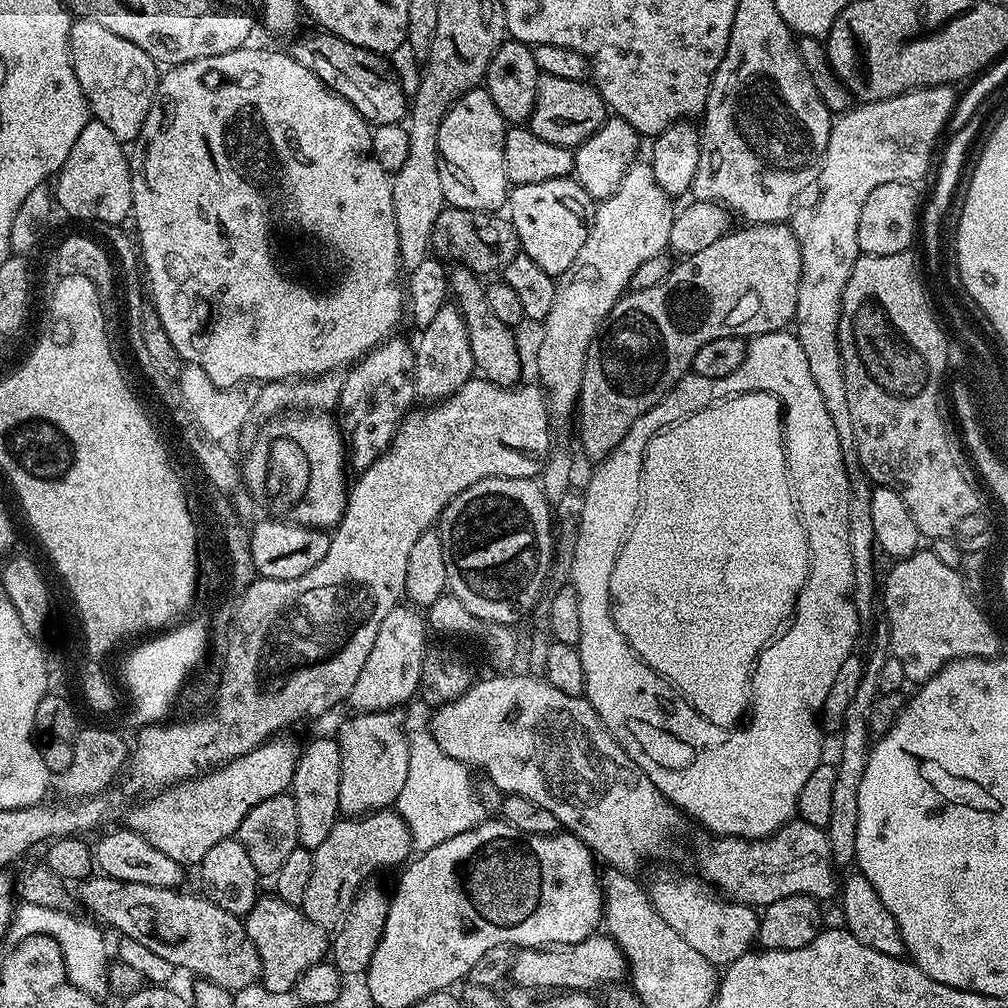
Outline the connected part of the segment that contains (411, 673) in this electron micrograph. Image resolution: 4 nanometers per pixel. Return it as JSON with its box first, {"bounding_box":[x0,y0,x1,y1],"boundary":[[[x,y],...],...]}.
{"bounding_box":[347,602,430,713],"boundary":[[[401,602],[397,604],[390,614],[386,614],[382,626],[378,626],[378,638],[374,638],[374,646],[370,650],[370,658],[366,658],[366,666],[362,666],[362,674],[358,674],[358,682],[354,682],[354,690],[349,694],[347,703],[353,704],[357,713],[362,712],[390,712],[399,709],[400,704],[404,704],[412,695],[420,692],[420,675],[424,658],[429,651],[428,634],[430,635],[429,625],[425,617],[419,616],[415,607]]]}

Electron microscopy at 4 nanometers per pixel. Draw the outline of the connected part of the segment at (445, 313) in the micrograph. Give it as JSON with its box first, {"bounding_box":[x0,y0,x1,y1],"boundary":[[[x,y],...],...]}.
{"bounding_box":[414,303,474,402],"boundary":[[[446,303],[442,310],[438,310],[434,322],[423,328],[419,335],[420,341],[415,341],[414,344],[414,382],[417,397],[424,402],[447,400],[474,376],[474,361],[464,314],[455,303]]]}

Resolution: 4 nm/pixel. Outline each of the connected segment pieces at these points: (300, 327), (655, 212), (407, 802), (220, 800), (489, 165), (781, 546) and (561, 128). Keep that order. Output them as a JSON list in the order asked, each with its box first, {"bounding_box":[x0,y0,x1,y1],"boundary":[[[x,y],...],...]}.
[{"bounding_box":[130,47,406,388],"boundary":[[[252,47],[177,64],[159,77],[153,104],[140,131],[140,165],[136,164],[132,172],[130,216],[136,219],[136,236],[140,239],[138,260],[146,288],[148,284],[152,291],[151,307],[166,330],[166,338],[174,342],[181,361],[206,370],[210,382],[220,388],[235,388],[245,382],[324,378],[335,368],[344,370],[355,364],[371,348],[393,335],[399,329],[396,327],[400,319],[406,316],[393,177],[372,157],[372,128],[368,121],[362,119],[353,104],[333,88],[327,88],[287,51]]]},{"bounding_box":[536,162,674,424],"boundary":[[[637,162],[630,166],[626,178],[622,178],[622,186],[610,194],[610,198],[599,201],[595,205],[592,223],[588,225],[588,237],[582,242],[582,250],[578,250],[578,258],[570,262],[570,266],[559,277],[554,306],[550,306],[550,314],[542,321],[544,333],[540,336],[540,345],[536,348],[536,372],[540,375],[544,395],[548,397],[548,414],[553,421],[564,424],[573,419],[578,408],[582,374],[586,366],[586,354],[590,350],[590,342],[600,329],[600,324],[610,314],[610,310],[629,291],[634,270],[642,266],[650,258],[661,255],[668,248],[670,226],[674,215],[673,197],[666,195],[662,186],[654,182],[654,170],[651,163]]]},{"bounding_box":[394,712,486,853],"boundary":[[[420,712],[409,715],[406,727],[409,731],[410,770],[406,773],[406,783],[402,786],[402,794],[398,794],[394,808],[410,830],[413,849],[421,853],[446,842],[446,838],[454,838],[456,834],[477,828],[484,823],[486,813],[483,802],[476,797],[469,765],[443,752],[432,737],[426,716]]]},{"bounding_box":[127,739,301,865],"boundary":[[[270,739],[250,750],[250,754],[155,793],[129,814],[127,827],[146,838],[150,846],[162,850],[162,854],[174,858],[174,862],[199,865],[210,846],[231,840],[239,833],[242,818],[246,818],[258,802],[266,802],[266,798],[274,798],[291,789],[301,749],[298,744],[296,748],[294,741],[284,739]]]},{"bounding_box":[438,86,510,214],"boundary":[[[484,86],[474,87],[456,99],[446,118],[442,118],[438,131],[445,205],[477,214],[499,213],[507,205],[510,185],[506,166],[502,166],[505,131],[505,118]]]},{"bounding_box":[610,392,808,729],"boundary":[[[744,392],[703,408],[698,414],[665,428],[648,443],[648,449],[644,452],[644,469],[640,471],[640,483],[640,510],[632,521],[627,540],[620,547],[614,574],[610,574],[612,617],[640,660],[664,677],[699,716],[712,722],[714,728],[735,729],[743,721],[740,720],[743,716],[745,719],[750,708],[750,685],[756,659],[789,623],[796,610],[796,599],[808,580],[808,539],[796,515],[792,485],[788,482],[780,399],[768,392]]]},{"bounding_box":[527,75,609,150],"boundary":[[[541,75],[537,82],[534,108],[527,127],[545,142],[554,142],[563,148],[575,150],[582,142],[586,142],[586,138],[590,138],[590,134],[594,134],[603,126],[609,115],[604,99],[591,83]]]}]

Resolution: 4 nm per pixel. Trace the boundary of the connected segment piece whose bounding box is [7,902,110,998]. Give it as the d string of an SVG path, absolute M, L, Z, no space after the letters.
M17 903L12 913L12 924L8 928L7 939L12 940L13 945L18 945L32 936L54 938L54 942L58 942L62 950L62 958L66 962L66 974L70 983L78 986L78 990L86 994L104 998L104 995L109 995L110 992L108 987L110 959L108 960L108 944L104 941L105 929L97 926L91 919L79 920L70 913L71 911L63 908Z

